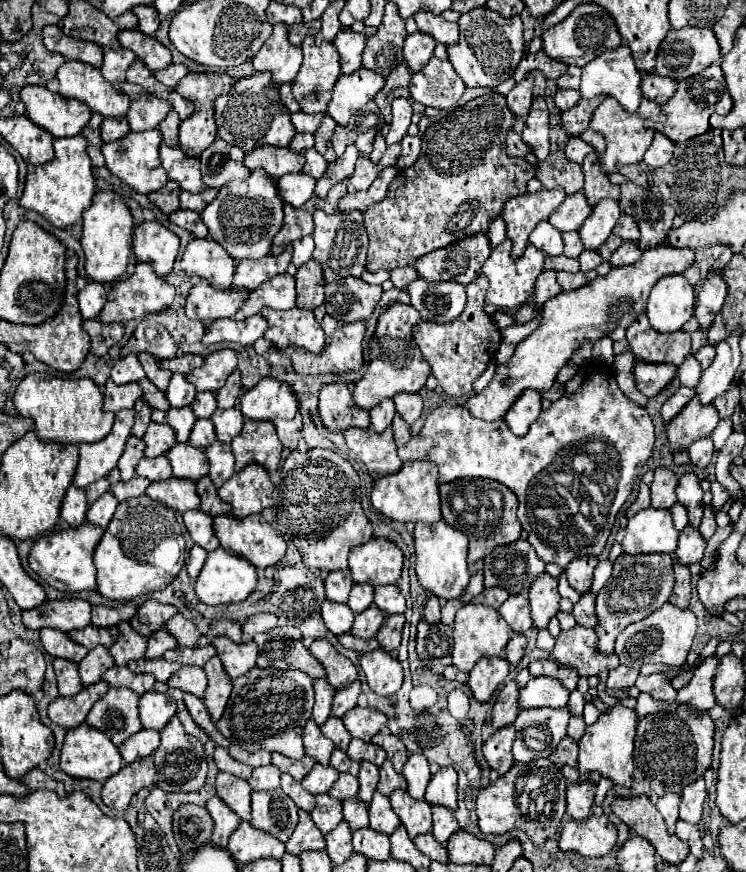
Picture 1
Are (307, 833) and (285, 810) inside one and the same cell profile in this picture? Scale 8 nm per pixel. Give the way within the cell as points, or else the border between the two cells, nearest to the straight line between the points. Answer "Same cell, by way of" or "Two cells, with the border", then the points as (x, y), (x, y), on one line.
Two cells, with the border (285, 844), (288, 842), (288, 839), (291, 837), (291, 834), (296, 830), (296, 827), (298, 826), (299, 809)

